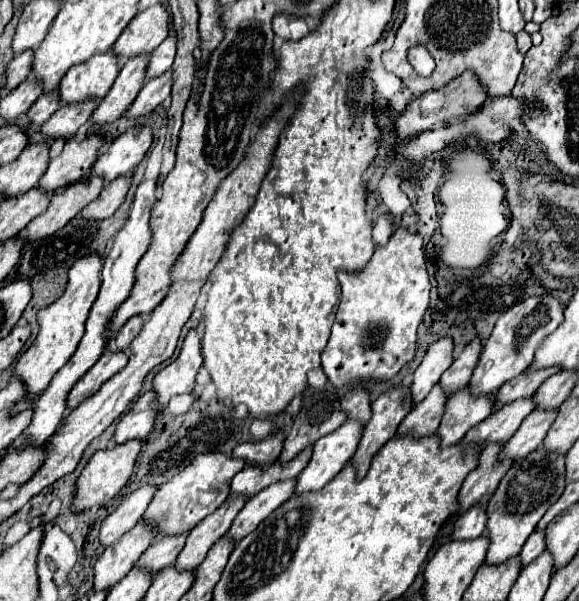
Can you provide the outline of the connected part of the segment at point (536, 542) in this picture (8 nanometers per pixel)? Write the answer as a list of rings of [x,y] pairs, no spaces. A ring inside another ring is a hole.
[[[536,530],[536,532],[532,532],[528,536],[528,540],[526,540],[526,544],[524,544],[522,552],[520,552],[524,566],[528,566],[540,552],[544,552],[544,548],[546,548],[546,540],[544,538],[546,538],[544,530]]]

